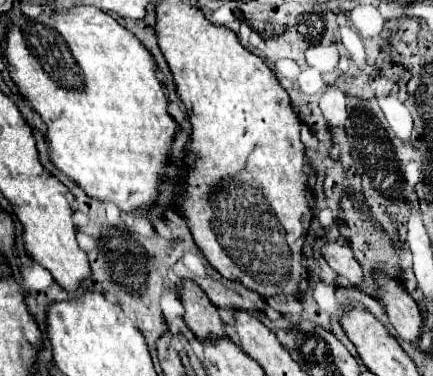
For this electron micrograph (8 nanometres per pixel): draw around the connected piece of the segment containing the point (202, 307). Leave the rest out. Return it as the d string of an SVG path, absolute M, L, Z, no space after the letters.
M186 280L184 290L180 292L180 302L186 308L186 324L198 340L208 340L208 336L226 336L218 308L198 284Z

